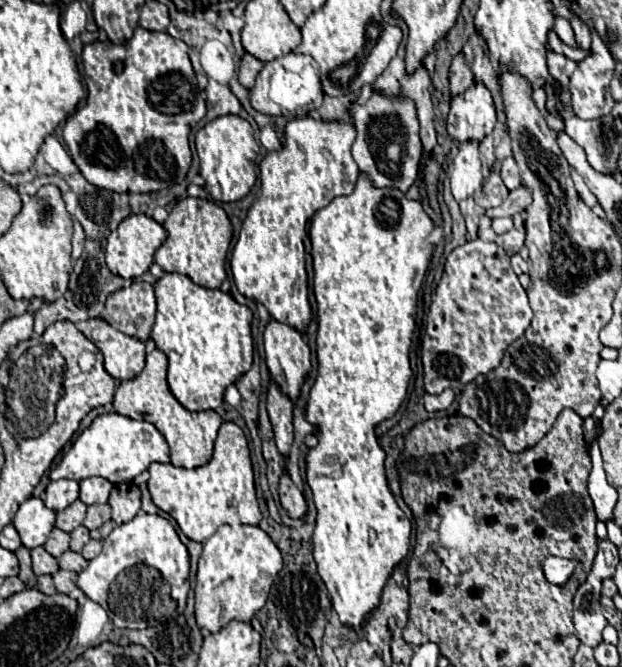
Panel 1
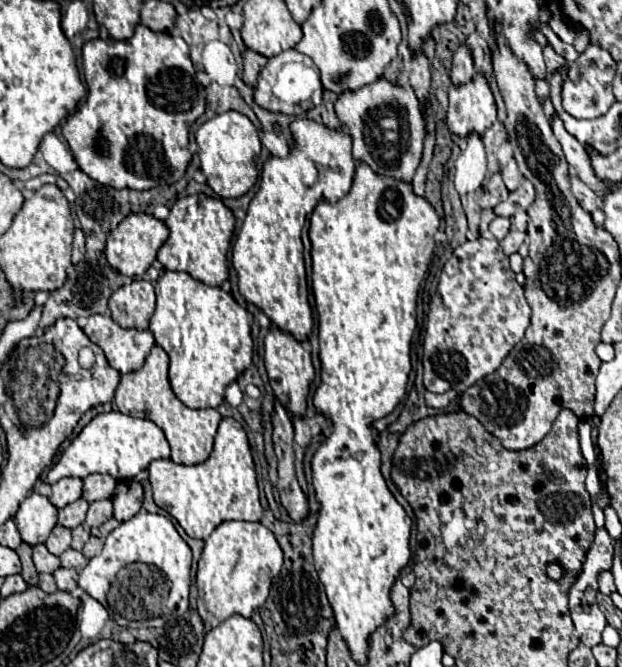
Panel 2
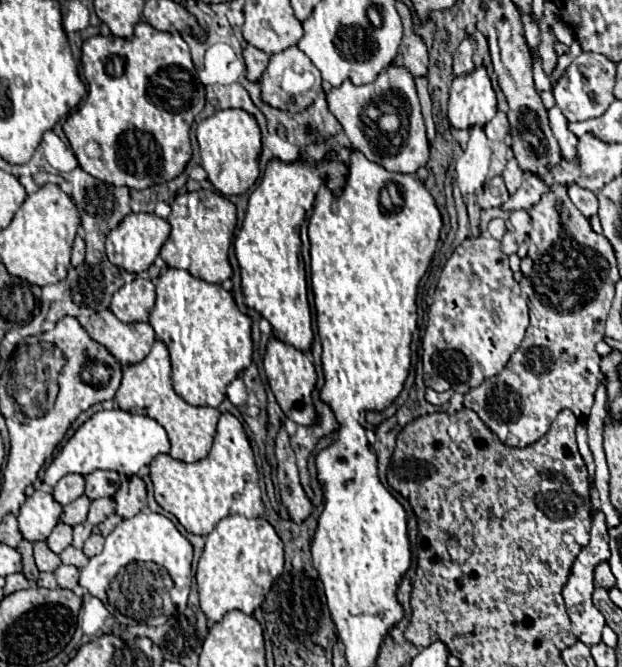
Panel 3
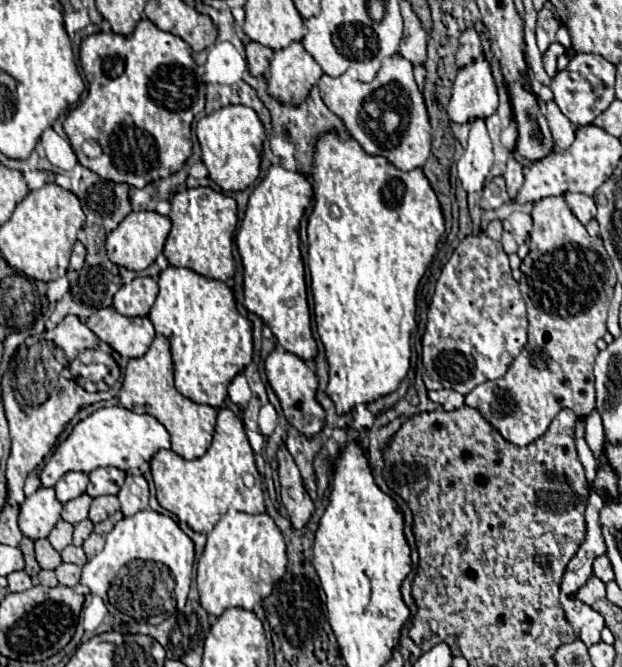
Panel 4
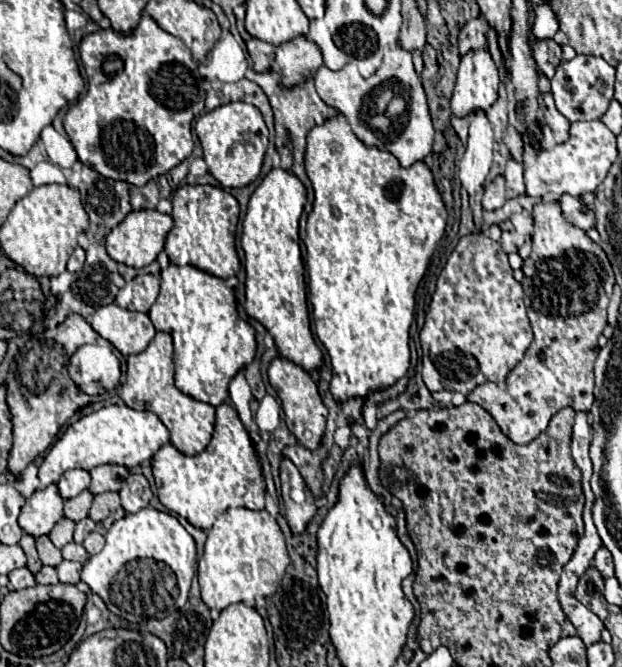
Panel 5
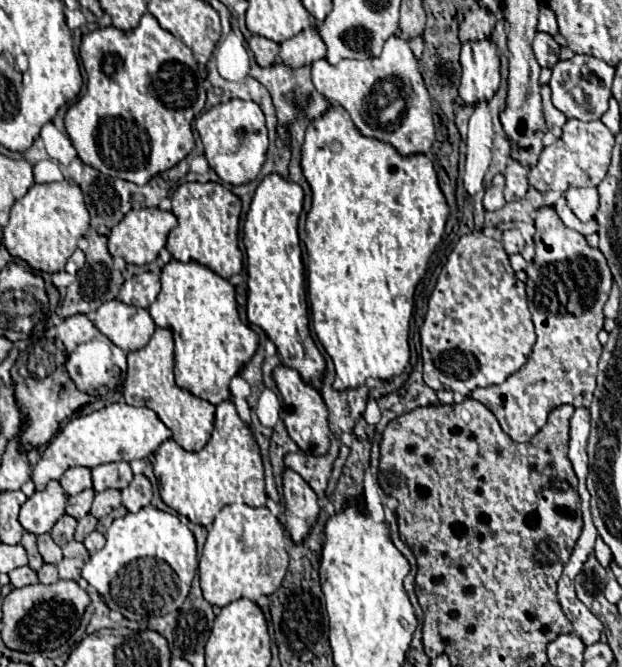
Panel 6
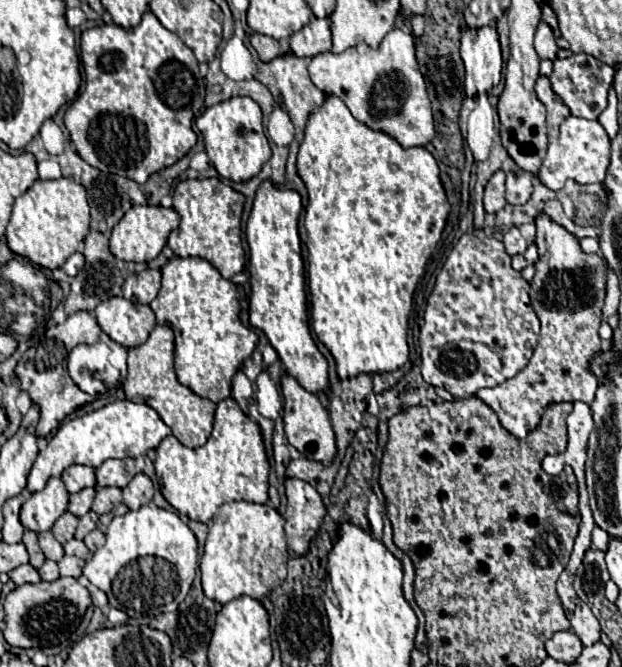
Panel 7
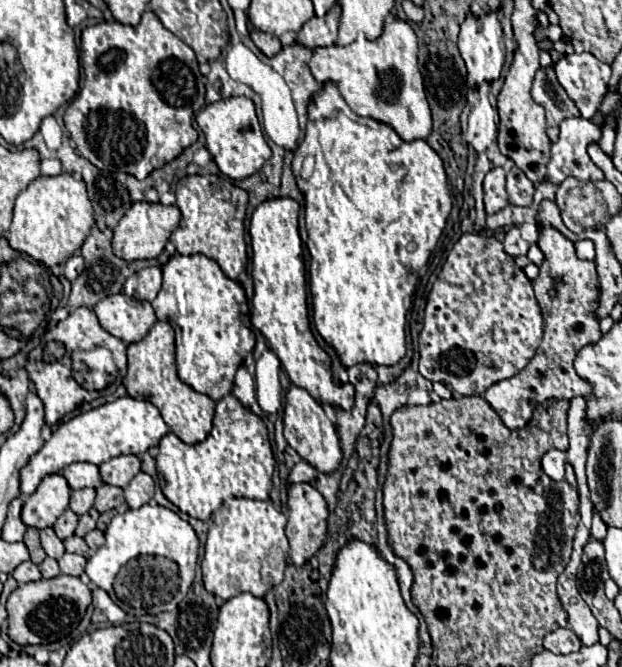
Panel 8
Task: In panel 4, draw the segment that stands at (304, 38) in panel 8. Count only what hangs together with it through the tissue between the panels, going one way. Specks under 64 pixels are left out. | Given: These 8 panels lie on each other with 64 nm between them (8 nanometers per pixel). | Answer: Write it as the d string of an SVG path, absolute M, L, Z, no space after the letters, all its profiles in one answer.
M294 42L274 54L266 74L268 94L282 104L300 106L318 84L320 76L322 68L316 60L302 48L300 42Z

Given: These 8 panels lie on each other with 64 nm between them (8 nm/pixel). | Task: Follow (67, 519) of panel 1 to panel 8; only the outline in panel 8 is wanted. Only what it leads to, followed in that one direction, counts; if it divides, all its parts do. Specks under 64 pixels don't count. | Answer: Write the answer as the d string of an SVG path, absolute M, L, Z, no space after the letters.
M82 488L82 490L74 490L70 496L70 510L74 510L78 516L86 514L96 498L96 490L94 488Z

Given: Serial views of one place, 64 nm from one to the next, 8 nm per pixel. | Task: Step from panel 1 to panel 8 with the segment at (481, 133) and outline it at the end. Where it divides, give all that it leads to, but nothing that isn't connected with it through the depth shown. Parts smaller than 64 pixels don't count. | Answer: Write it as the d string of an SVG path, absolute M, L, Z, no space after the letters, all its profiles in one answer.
M470 14L460 24L458 50L468 68L468 84L470 88L478 88L484 82L494 82L500 78L504 66L504 42L502 42L502 26L498 22L498 14L488 14L486 18L472 18Z

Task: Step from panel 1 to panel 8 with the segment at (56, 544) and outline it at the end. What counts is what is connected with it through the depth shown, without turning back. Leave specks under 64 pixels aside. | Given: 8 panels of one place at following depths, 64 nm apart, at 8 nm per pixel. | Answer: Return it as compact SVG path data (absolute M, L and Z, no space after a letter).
M68 508L68 510L64 510L62 512L62 516L54 522L54 532L58 534L58 538L60 540L66 540L66 538L70 538L70 536L74 536L74 530L76 530L76 526L78 526L78 516Z

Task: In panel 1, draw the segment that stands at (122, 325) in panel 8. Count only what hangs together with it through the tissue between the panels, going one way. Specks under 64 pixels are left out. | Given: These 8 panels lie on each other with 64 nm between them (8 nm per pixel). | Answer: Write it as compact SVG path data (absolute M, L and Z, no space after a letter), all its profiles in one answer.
M102 318L86 320L78 324L78 328L94 346L98 346L104 356L104 368L112 378L130 380L142 372L146 352L140 340L114 330Z

